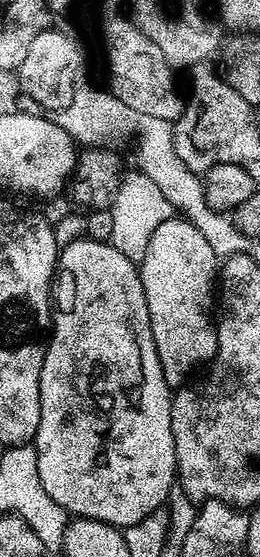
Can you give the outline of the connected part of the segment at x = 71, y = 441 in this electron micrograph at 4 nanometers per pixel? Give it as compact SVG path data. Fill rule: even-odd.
M89 237L75 239L73 243L61 246L58 251L56 261L56 278L52 284L52 322L50 324L50 338L46 343L44 353L44 364L42 365L42 373L40 374L40 420L38 421L38 433L34 440L34 446L38 453L38 477L42 481L42 489L46 489L46 493L50 493L50 497L54 497L54 501L58 501L58 505L67 511L69 516L79 517L81 519L97 519L103 523L109 523L110 526L117 529L125 529L138 525L146 517L150 517L155 511L161 510L168 502L168 495L172 488L177 486L178 472L176 469L176 450L174 449L174 433L172 432L172 422L170 421L170 413L172 412L172 396L173 388L169 387L166 377L162 373L162 365L158 361L158 349L154 345L154 333L150 329L150 313L148 312L148 302L146 301L146 293L142 289L142 281L140 273L135 262L128 260L112 246L111 242L100 242Z

